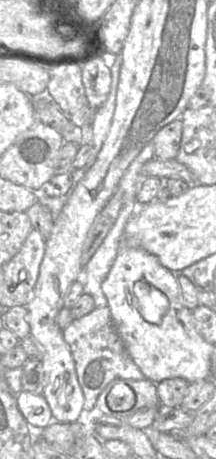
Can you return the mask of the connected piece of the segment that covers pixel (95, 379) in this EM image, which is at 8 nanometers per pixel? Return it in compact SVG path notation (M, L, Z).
M108 306L95 308L87 315L74 319L62 330L62 334L75 360L77 378L84 394L84 410L90 411L95 407L98 396L112 380L146 378L129 355L115 328Z

